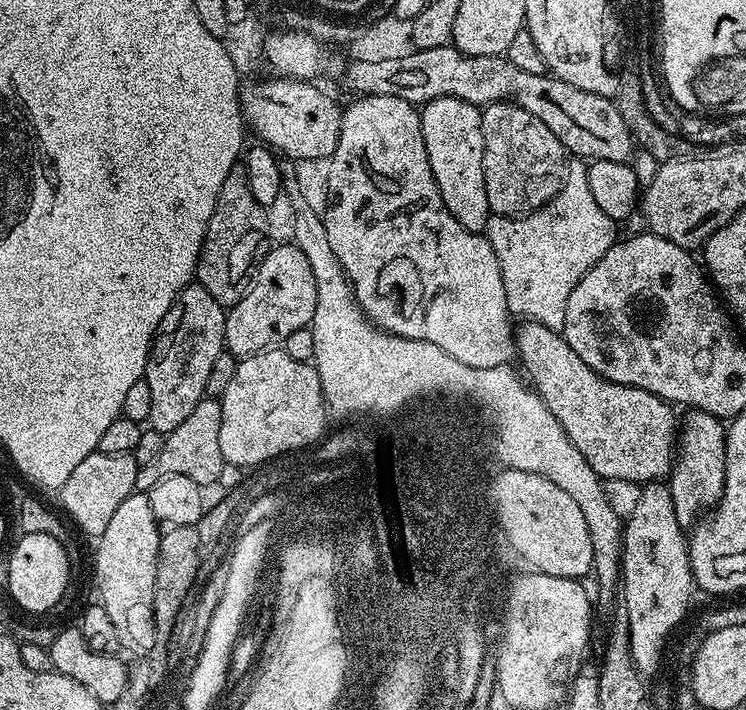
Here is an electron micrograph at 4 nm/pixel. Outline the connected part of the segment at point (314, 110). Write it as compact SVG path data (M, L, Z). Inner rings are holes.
M271 79L256 80L253 84L245 83L240 90L240 109L244 115L244 122L251 131L252 128L256 131L256 136L260 139L257 141L275 150L281 157L289 156L292 162L332 157L340 137L341 105L336 105L322 89L315 88L317 85L307 80Z

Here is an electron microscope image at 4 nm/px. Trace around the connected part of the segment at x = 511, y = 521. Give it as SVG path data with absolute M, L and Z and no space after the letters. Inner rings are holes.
M506 469L491 477L492 485L487 485L486 496L492 499L492 508L496 511L496 520L500 528L512 539L510 548L515 555L525 560L529 569L543 572L546 576L556 576L559 580L580 580L593 571L594 546L590 546L590 530L586 530L586 518L582 518L582 509L578 502L554 486L544 476L530 474L526 470Z

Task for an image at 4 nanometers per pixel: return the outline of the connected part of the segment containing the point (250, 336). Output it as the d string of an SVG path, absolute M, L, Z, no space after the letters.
M294 242L273 243L257 266L248 293L237 304L227 309L224 318L224 347L237 358L252 356L256 352L266 352L270 348L280 348L286 342L286 337L294 334L294 330L302 330L311 325L317 302L318 290L314 290L314 270L310 270L306 254L302 254L302 250L298 250Z

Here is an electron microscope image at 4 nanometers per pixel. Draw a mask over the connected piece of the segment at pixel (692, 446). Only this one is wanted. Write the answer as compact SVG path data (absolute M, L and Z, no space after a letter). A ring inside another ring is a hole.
M700 408L685 411L685 416L678 424L678 451L666 483L670 498L674 502L674 514L686 530L691 529L696 521L719 504L726 482L726 424L714 414Z

